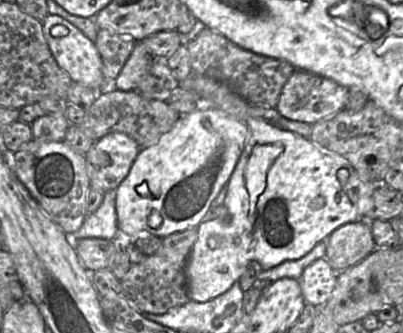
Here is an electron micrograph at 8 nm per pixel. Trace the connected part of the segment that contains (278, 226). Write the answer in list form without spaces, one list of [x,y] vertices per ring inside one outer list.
[[[192,72],[184,81],[180,82],[180,86],[192,91],[196,95],[197,109],[205,109],[208,107],[219,108],[242,121],[249,130],[248,142],[243,149],[237,165],[226,185],[227,194],[223,206],[226,207],[229,211],[229,223],[223,223],[218,219],[211,219],[206,222],[201,222],[198,225],[197,239],[193,244],[185,266],[187,291],[191,300],[196,302],[206,302],[225,293],[235,282],[240,279],[241,275],[245,272],[246,268],[252,261],[258,262],[262,266],[263,270],[267,270],[279,265],[284,261],[296,260],[303,257],[304,255],[309,253],[319,242],[326,241],[330,234],[340,226],[346,223],[358,222],[364,219],[366,212],[372,208],[373,193],[380,185],[384,183],[384,181],[363,181],[360,179],[359,174],[355,170],[355,168],[345,158],[338,155],[337,153],[318,146],[308,138],[304,138],[290,131],[279,129],[264,122],[263,120],[250,116],[247,113],[247,104],[249,103],[247,103],[236,93],[234,93],[223,82]]]

